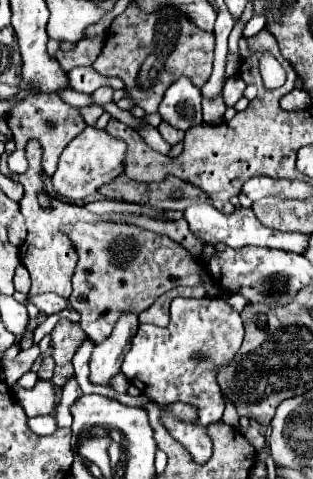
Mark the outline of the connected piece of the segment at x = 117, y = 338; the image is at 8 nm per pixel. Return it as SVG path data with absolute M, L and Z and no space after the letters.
M124 315L116 323L112 335L104 343L94 347L94 353L90 357L90 383L110 387L110 379L116 373L120 373L122 359L130 351L130 343L136 331L138 331L138 317Z

